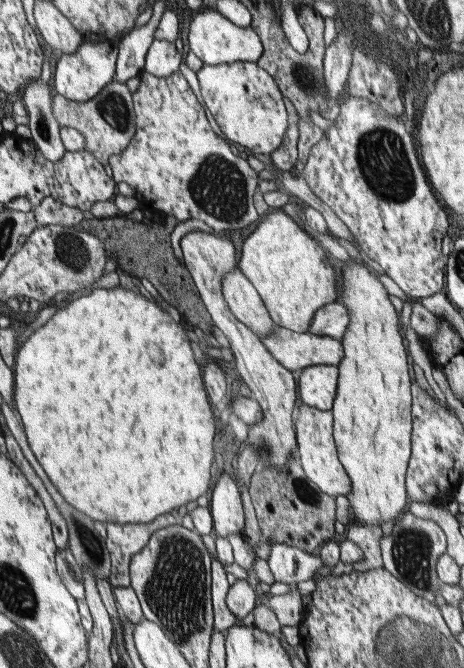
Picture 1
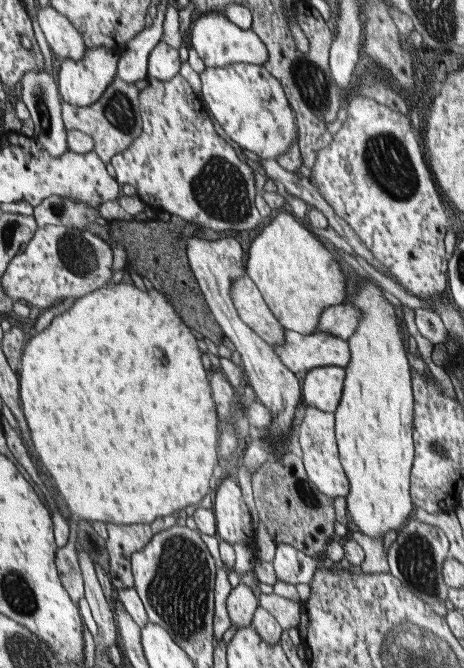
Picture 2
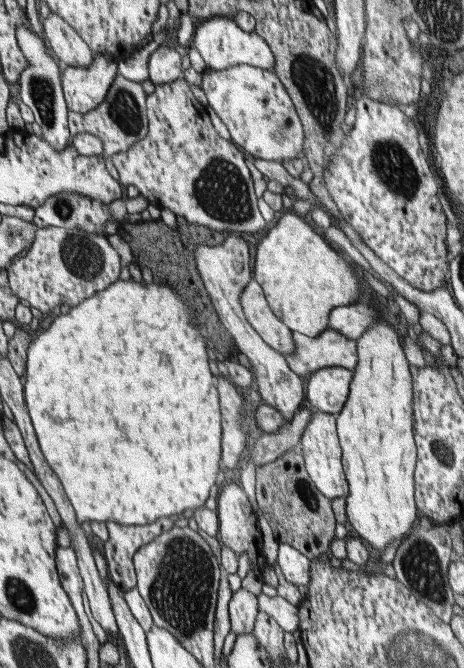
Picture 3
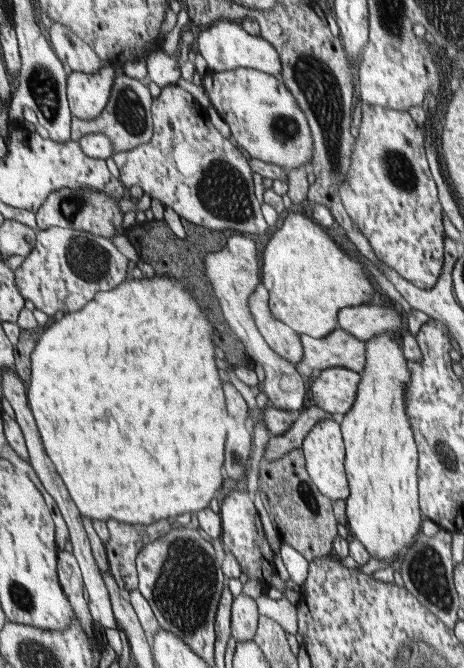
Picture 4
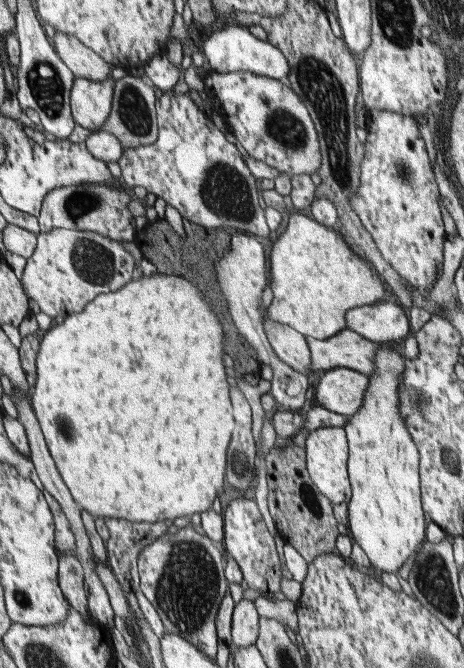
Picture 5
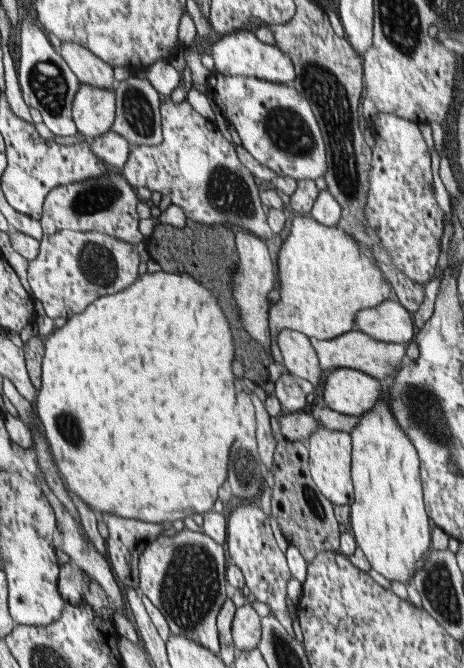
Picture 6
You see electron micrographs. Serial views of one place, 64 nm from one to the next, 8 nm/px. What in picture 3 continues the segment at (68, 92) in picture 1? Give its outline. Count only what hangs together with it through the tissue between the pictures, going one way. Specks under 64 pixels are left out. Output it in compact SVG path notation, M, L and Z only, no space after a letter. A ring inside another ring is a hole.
M95 52L89 66L67 64L61 72L61 94L67 110L87 114L95 110L115 82L115 60L107 52Z

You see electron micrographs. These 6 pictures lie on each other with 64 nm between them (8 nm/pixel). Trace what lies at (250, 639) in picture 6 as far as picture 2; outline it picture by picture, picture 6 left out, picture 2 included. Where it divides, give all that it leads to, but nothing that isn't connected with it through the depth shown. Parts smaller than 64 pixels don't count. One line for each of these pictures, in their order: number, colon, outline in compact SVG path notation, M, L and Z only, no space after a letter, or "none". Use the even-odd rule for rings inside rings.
2: M241 582L229 590L227 614L229 614L229 620L233 626L247 628L249 622L253 622L253 612L257 610L257 606L259 606L257 590L253 590Z
3: M239 588L237 592L231 592L227 612L229 612L231 630L235 634L253 632L253 622L257 616L257 596L253 596L243 588Z
4: M243 592L233 598L231 602L231 636L235 642L247 642L253 640L253 634L257 630L257 604L253 598L245 596Z
5: M241 598L237 604L233 604L231 614L231 640L235 648L253 646L259 634L259 616L251 600Z

